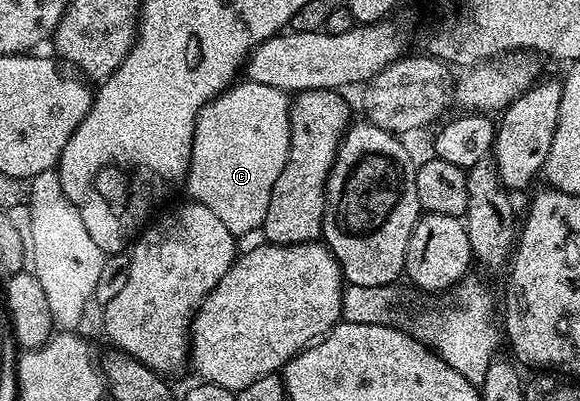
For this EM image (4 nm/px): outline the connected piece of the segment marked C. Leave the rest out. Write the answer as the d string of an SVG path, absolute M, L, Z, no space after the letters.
M244 79L242 82L236 82L227 89L216 95L214 100L207 103L206 106L195 117L195 133L191 139L191 162L185 169L185 185L187 184L187 192L192 201L197 204L209 206L209 210L213 210L213 214L217 214L217 218L221 218L221 222L225 222L225 226L229 226L229 230L237 238L254 228L262 228L263 219L269 210L269 202L273 194L273 186L277 182L277 178L281 174L281 170L287 161L289 154L289 146L291 145L291 100L288 93L277 90L273 86L261 86L261 82L253 82Z

